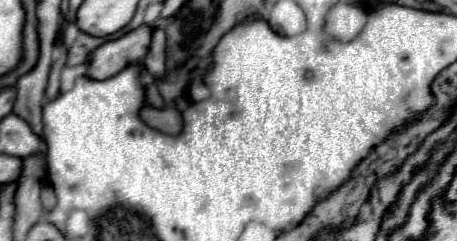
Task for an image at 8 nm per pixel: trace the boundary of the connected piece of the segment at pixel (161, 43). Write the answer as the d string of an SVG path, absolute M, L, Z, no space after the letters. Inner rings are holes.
M155 28L151 32L151 46L149 46L149 52L147 52L143 64L147 66L151 76L155 76L155 78L165 76L165 30Z

